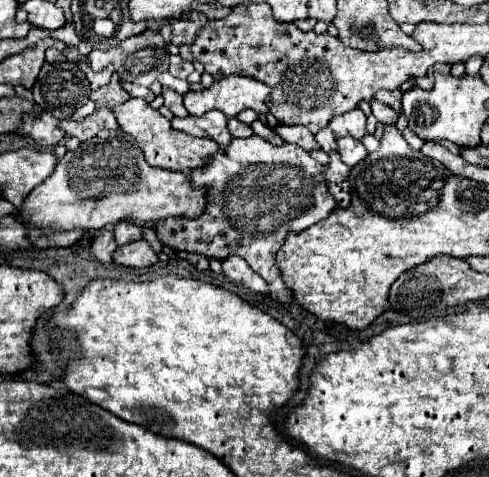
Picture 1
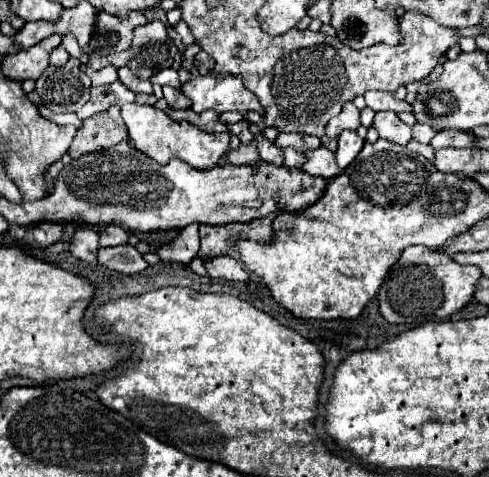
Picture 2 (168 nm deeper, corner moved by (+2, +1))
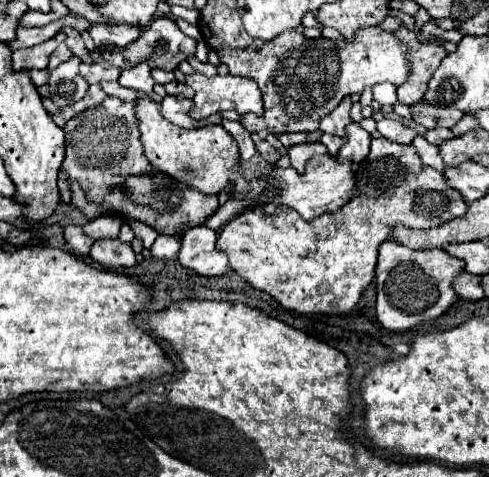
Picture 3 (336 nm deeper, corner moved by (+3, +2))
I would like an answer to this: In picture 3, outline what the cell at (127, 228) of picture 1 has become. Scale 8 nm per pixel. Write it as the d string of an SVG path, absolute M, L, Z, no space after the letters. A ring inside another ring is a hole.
M99 216L91 222L87 222L83 226L83 230L93 240L105 240L105 238L117 238L121 224L123 224L123 220L119 216Z

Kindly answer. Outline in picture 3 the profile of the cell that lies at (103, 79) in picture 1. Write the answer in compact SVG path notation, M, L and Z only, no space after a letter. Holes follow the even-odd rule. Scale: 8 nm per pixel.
M81 64L81 76L89 82L89 84L99 84L99 82L107 82L107 80L117 80L121 74L119 68L101 68L99 64Z

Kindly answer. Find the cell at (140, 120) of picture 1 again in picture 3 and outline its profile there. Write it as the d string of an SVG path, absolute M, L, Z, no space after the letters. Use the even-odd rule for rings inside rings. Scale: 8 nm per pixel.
M139 98L135 102L135 118L141 132L141 142L145 156L155 170L161 170L181 182L187 182L191 188L205 194L219 194L223 188L233 184L233 196L243 196L247 192L247 180L233 172L239 164L237 142L225 132L221 124L209 124L205 128L181 128L163 118L161 106L149 98ZM191 170L191 174L187 174Z

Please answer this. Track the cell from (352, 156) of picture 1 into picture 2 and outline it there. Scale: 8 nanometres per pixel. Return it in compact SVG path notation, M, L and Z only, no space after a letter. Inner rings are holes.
M342 131L342 135L338 137L338 149L336 149L336 163L340 169L344 169L346 165L350 165L354 161L354 157L362 151L364 147L364 139L356 135L356 131Z

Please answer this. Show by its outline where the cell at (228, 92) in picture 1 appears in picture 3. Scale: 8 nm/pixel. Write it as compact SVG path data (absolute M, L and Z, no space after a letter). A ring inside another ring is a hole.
M191 74L185 76L185 84L195 90L193 98L193 118L205 120L215 112L237 110L239 114L253 112L263 114L261 92L251 78L241 76L205 76Z

